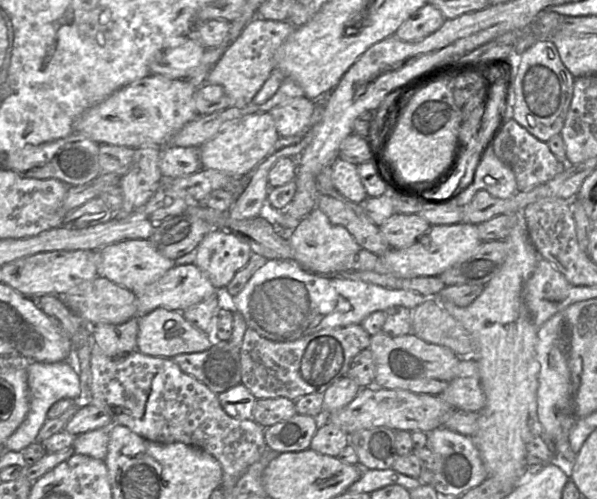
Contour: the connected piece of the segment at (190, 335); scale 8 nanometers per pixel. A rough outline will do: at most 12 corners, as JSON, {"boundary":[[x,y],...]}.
{"boundary":[[179,311],[138,317],[137,350],[173,358],[214,340]]}

